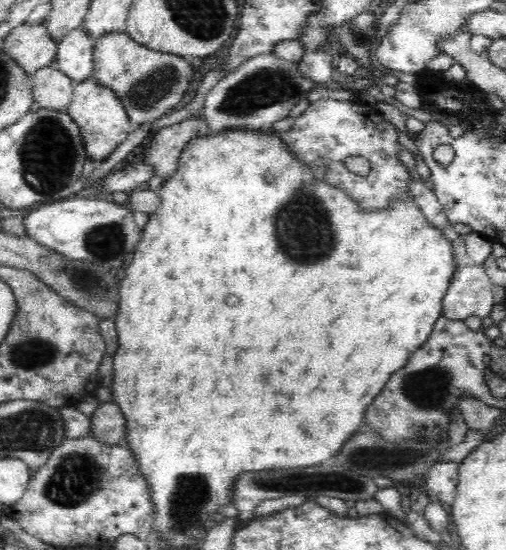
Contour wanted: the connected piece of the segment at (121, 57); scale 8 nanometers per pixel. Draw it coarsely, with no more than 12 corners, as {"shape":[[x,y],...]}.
{"shape":[[126,32],[94,39],[94,76],[133,125],[177,108],[193,68]]}

